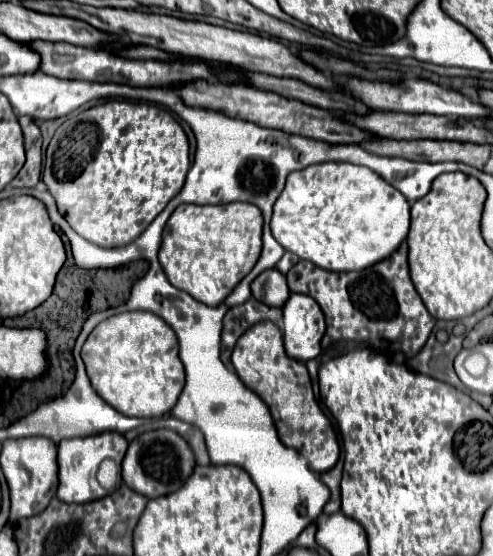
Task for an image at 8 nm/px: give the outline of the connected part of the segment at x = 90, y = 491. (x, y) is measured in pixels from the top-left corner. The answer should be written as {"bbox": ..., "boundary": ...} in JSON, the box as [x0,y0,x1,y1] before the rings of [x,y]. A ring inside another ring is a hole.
{"bbox":[56,432,128,502],"boundary":[[[104,432],[96,436],[86,436],[86,438],[70,438],[58,444],[58,490],[56,498],[62,502],[92,502],[98,498],[104,498],[110,494],[110,490],[104,490],[98,480],[96,480],[96,470],[104,458],[112,458],[120,462],[124,458],[124,452],[128,448],[128,442],[124,440],[122,434],[118,432]]]}

